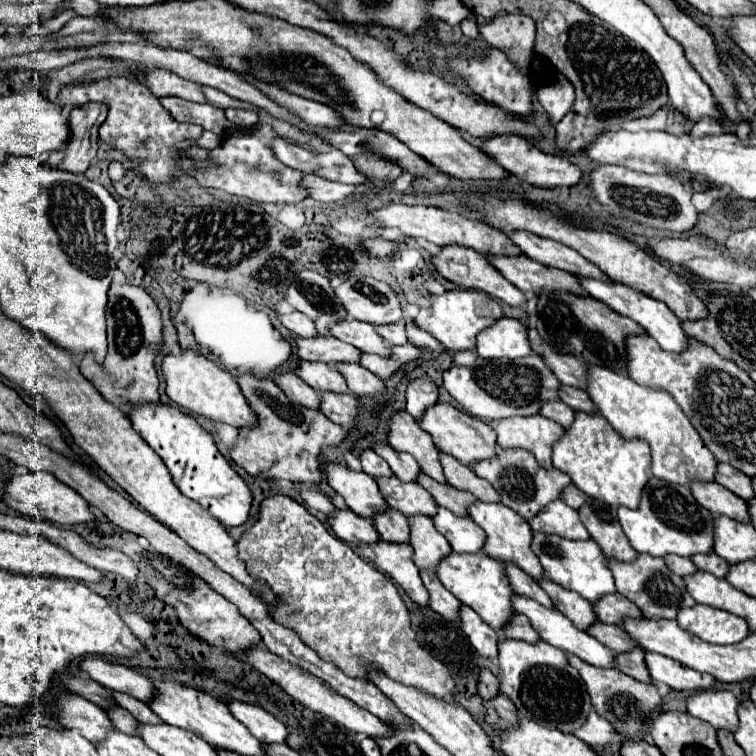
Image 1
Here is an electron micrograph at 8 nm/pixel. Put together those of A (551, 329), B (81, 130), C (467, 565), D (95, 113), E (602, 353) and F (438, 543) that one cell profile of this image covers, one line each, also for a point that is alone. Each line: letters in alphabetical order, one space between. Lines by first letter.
A E
B D
C
F

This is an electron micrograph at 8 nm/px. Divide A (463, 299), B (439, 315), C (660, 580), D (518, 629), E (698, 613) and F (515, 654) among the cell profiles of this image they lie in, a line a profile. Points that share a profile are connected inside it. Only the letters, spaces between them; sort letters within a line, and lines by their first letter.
A B
C
D
E
F

